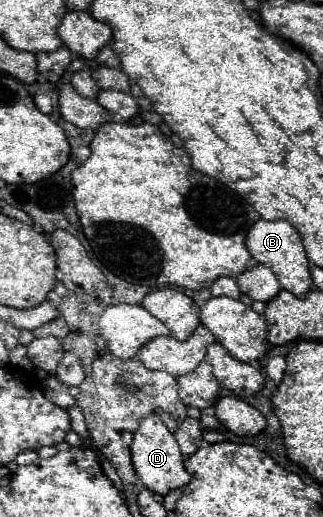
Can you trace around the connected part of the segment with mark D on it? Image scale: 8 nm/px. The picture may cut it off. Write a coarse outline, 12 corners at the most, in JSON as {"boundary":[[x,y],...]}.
{"boundary":[[155,413],[131,443],[139,481],[167,495],[191,473],[175,435]]}

